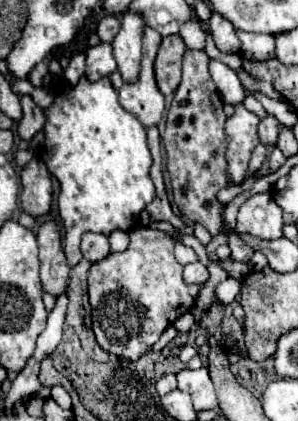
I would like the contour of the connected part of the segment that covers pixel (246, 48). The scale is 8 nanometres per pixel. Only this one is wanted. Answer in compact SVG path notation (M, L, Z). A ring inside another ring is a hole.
M237 31L241 39L241 55L245 59L273 59L275 57L275 37L273 35L257 35L247 31Z

